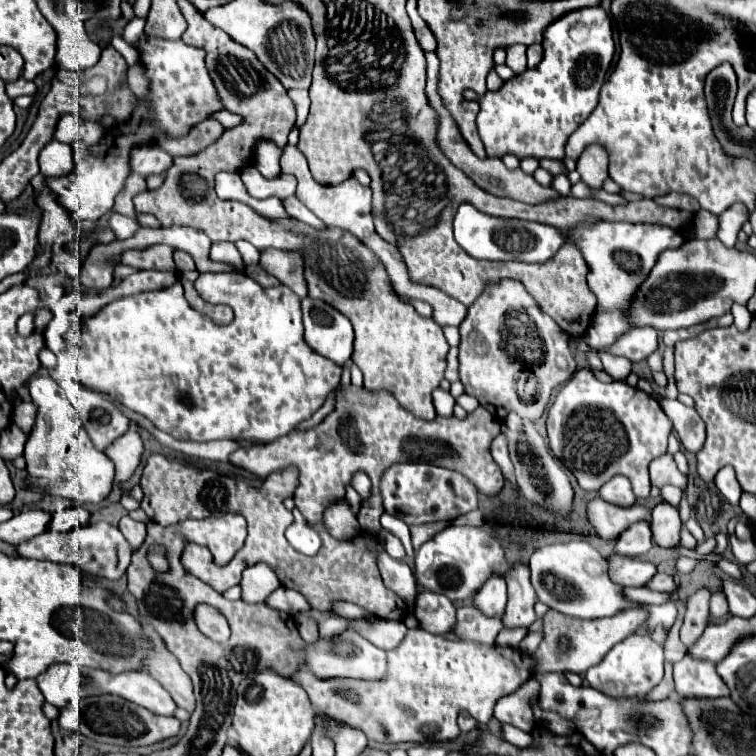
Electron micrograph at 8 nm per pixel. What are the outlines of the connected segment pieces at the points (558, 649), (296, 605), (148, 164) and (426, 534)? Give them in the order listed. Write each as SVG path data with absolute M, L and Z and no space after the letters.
M549 609L545 613L545 617L541 619L543 639L537 647L537 651L533 653L533 659L535 659L533 675L539 675L541 671L585 675L585 671L589 667L597 665L613 645L617 645L619 641L623 641L625 637L635 633L643 621L645 621L645 611L641 611L641 609L629 609L629 611L617 613L611 619L593 619L593 621L565 617L561 613Z
M285 587L275 589L265 599L265 603L269 603L269 607L273 607L275 611L281 611L281 613L287 613L287 615L295 615L301 609L309 609L309 603L301 593L297 593L293 589L285 589Z
M141 145L131 149L131 171L137 171L139 175L151 175L151 173L163 173L171 167L171 155L165 153L159 145Z
M441 521L441 523L421 523L421 525L409 527L409 529L411 529L411 543L413 543L413 549L417 551L425 541L429 541L435 533L443 531L443 529L449 527L449 525L451 525L449 521Z

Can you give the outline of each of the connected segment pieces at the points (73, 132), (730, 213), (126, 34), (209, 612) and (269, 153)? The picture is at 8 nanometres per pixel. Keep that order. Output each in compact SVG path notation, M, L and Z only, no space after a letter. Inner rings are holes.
M63 115L57 123L57 129L55 129L55 139L61 141L61 143L69 143L73 145L75 141L79 141L83 137L83 125L81 125L81 119L79 115Z
M733 203L727 211L723 211L719 215L719 229L717 229L717 239L725 245L725 247L735 247L737 243L737 233L741 229L741 225L747 221L749 211L743 203Z
M135 17L135 19L127 24L123 32L123 38L128 44L131 46L135 45L135 43L144 32L145 23L146 21L144 19Z
M198 605L194 611L197 627L213 641L227 641L230 628L226 618L214 608L202 608Z
M259 143L253 163L265 179L277 179L281 175L279 157L281 157L281 147L273 143Z

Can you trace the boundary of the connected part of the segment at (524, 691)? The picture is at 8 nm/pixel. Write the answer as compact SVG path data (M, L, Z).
M529 679L523 683L515 693L501 697L495 705L495 717L499 723L513 725L525 733L531 733L535 729L533 713L531 713L531 701L537 697L537 679Z

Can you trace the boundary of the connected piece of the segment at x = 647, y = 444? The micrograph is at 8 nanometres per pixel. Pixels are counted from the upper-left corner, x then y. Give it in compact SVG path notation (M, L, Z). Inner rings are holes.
M589 367L573 373L557 393L547 415L549 447L575 475L581 489L599 491L611 477L625 475L639 499L649 495L647 467L653 459L665 455L671 429L669 417L657 399L629 387L625 381L601 383Z

